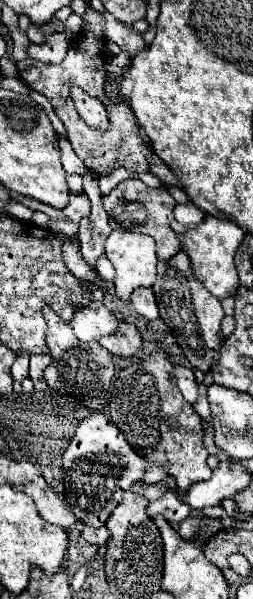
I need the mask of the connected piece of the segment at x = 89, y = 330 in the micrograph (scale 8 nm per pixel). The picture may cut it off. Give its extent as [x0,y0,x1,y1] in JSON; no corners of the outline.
[69,301,117,341]

